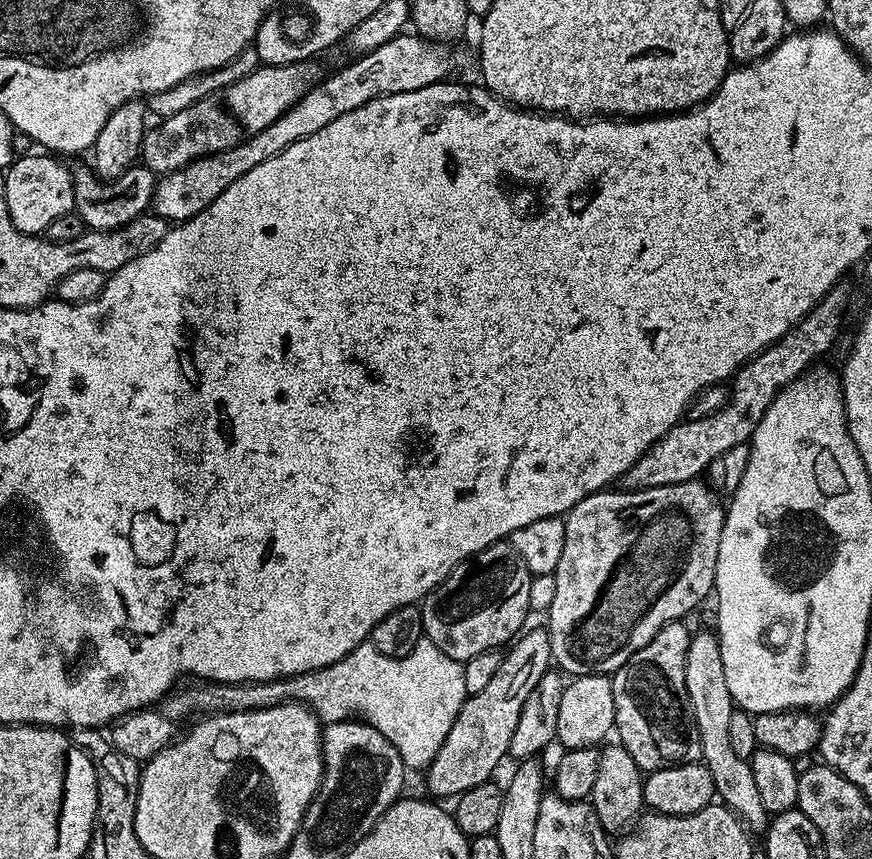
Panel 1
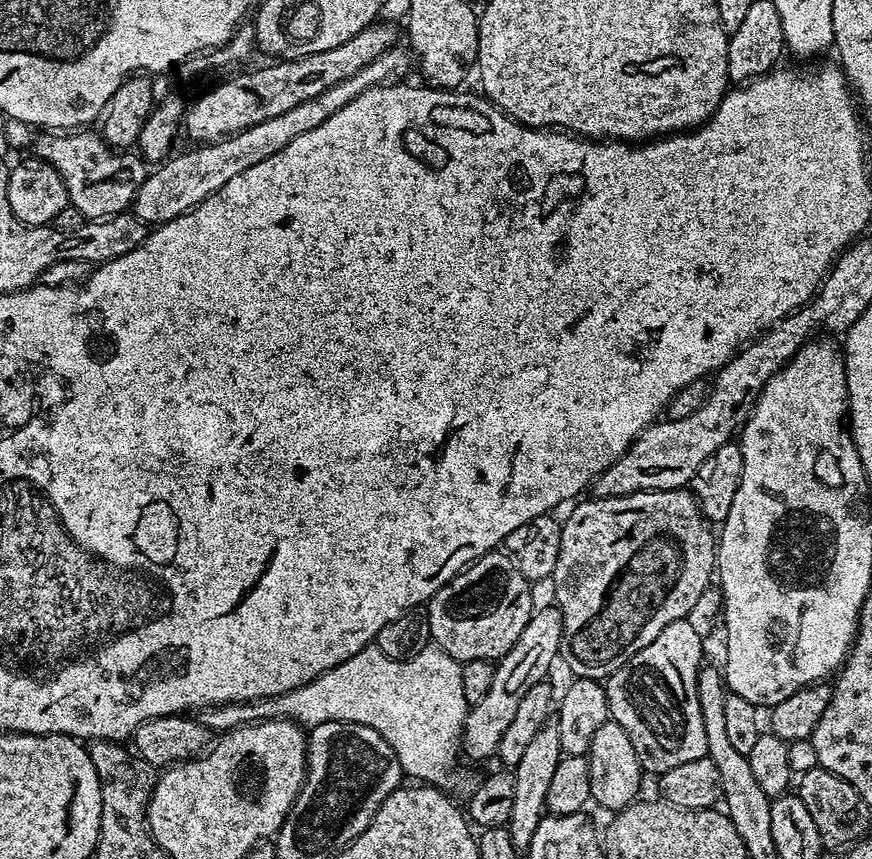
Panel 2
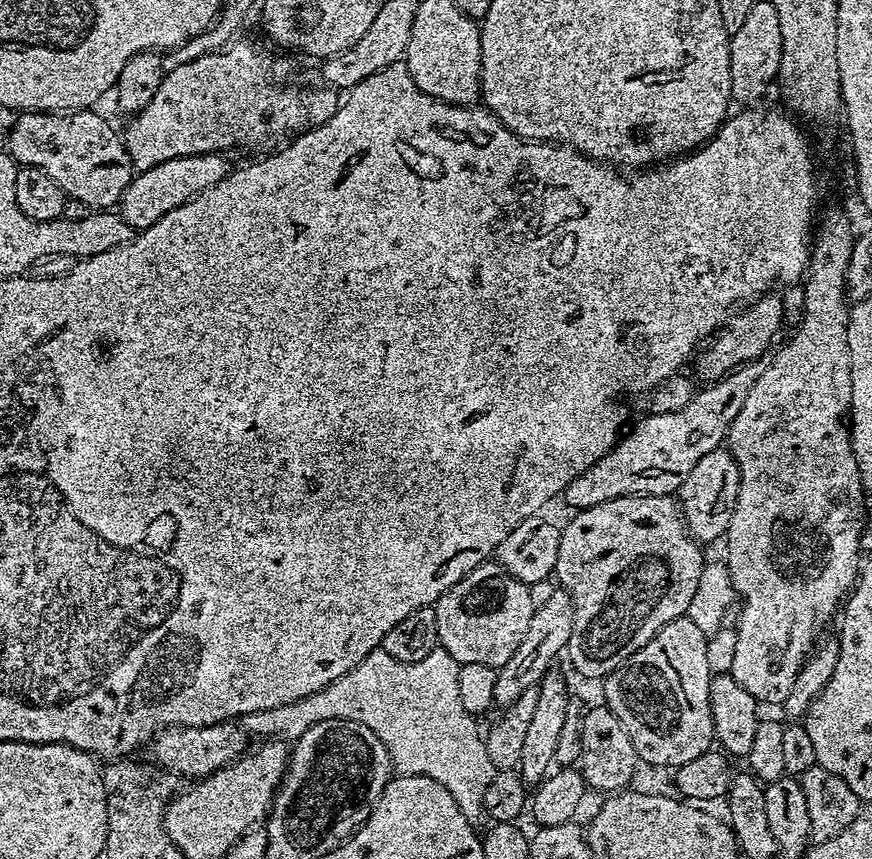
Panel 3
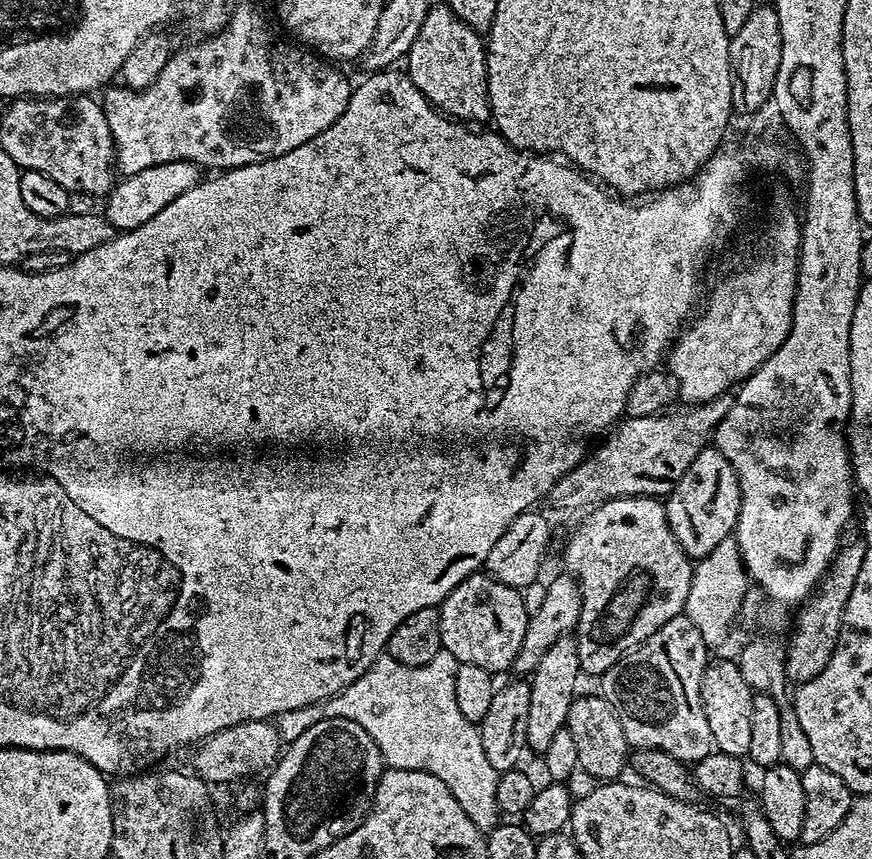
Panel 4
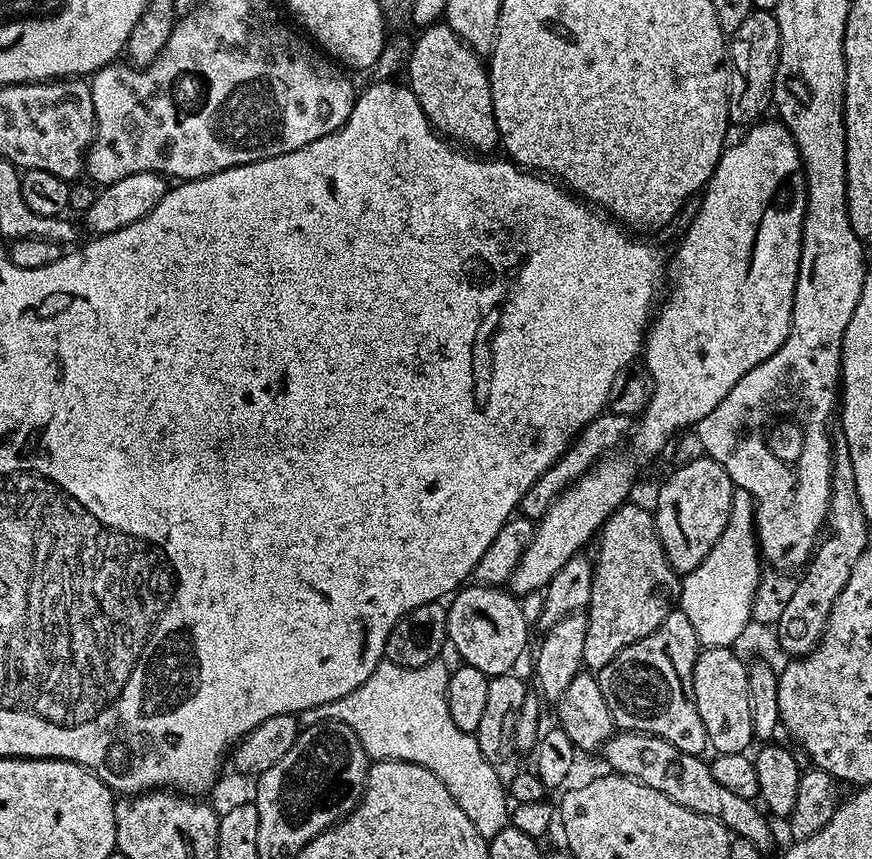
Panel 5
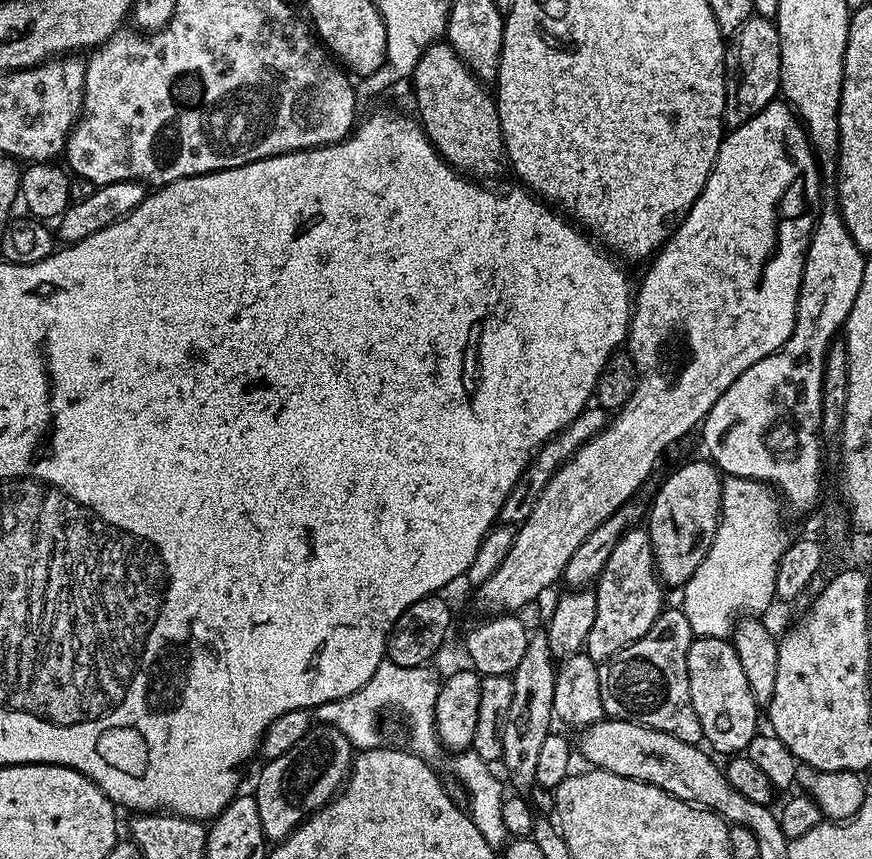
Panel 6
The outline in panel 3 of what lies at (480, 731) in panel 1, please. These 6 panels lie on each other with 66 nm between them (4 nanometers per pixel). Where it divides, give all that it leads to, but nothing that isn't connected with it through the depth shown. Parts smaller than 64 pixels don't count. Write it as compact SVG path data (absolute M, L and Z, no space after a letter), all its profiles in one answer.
M556 590L547 599L547 603L534 610L534 618L530 618L530 626L526 629L518 650L514 650L514 658L510 658L510 662L498 669L494 686L497 705L513 704L519 695L526 694L526 690L539 685L553 667L552 659L567 649L570 630L574 630L574 602L568 592Z

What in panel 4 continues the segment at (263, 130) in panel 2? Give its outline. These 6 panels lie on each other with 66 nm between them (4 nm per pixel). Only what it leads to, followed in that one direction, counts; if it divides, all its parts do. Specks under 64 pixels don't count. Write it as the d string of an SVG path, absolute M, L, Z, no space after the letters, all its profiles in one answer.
M185 160L170 162L162 166L150 166L146 170L138 170L138 174L130 174L117 179L113 183L112 191L106 197L108 209L106 215L116 229L120 232L129 232L154 218L154 214L160 213L174 198L186 194L199 184L202 179L202 169L196 164L190 164Z

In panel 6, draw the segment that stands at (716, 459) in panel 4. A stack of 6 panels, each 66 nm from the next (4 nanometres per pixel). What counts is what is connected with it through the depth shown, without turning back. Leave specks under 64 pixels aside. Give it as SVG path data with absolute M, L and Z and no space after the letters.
M701 458L682 465L670 476L666 477L652 500L652 509L646 512L646 531L656 559L656 574L665 585L683 587L694 574L694 570L702 562L702 558L708 553L709 546L713 542L717 532L717 523L720 521L721 510L721 486L723 477L711 461Z

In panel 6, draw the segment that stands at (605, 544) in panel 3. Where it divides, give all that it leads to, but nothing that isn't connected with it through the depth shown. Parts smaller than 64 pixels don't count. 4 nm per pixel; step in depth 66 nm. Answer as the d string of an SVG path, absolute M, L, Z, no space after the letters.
M640 526L629 528L626 535L618 542L618 546L614 546L614 554L610 554L606 566L600 572L600 579L594 585L598 614L594 614L594 626L590 626L586 655L591 660L603 662L611 658L618 650L630 646L635 640L645 636L665 607L663 590L665 591L662 581L656 574L656 559L647 531Z

